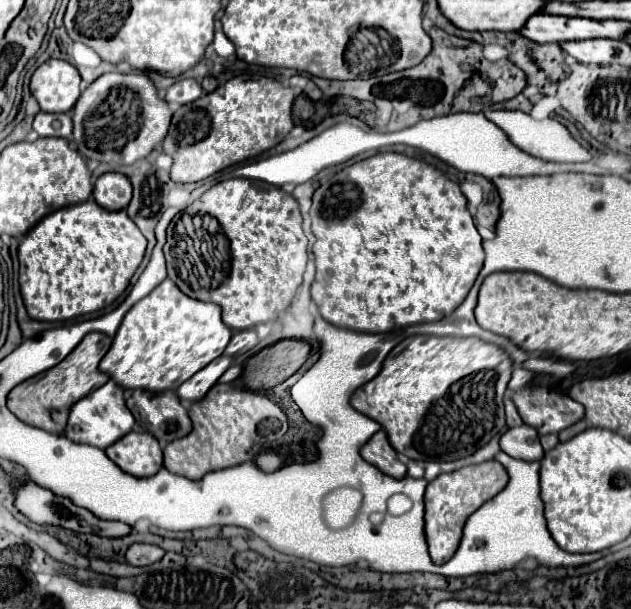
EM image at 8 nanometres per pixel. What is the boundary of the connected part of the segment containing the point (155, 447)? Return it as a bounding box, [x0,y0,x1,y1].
[105,432,163,476]

